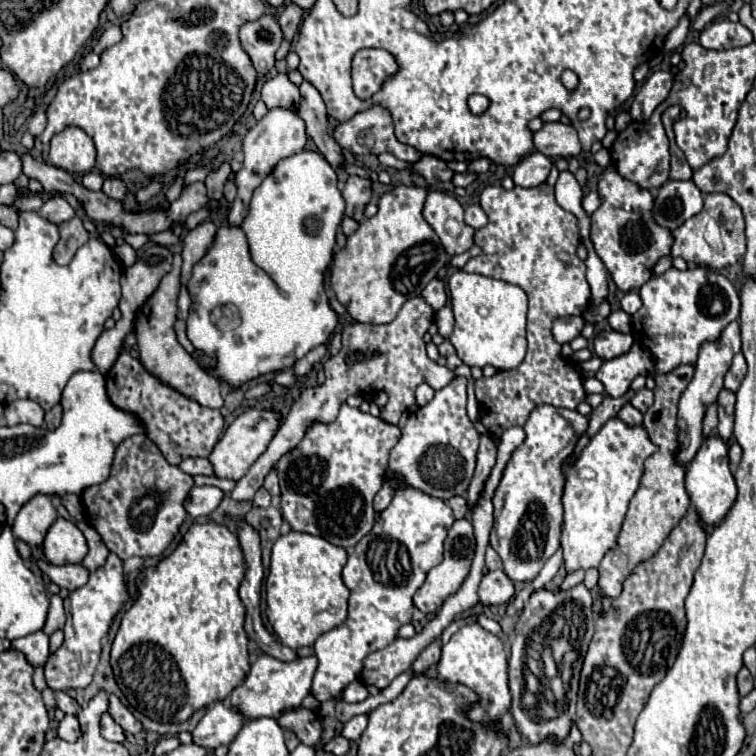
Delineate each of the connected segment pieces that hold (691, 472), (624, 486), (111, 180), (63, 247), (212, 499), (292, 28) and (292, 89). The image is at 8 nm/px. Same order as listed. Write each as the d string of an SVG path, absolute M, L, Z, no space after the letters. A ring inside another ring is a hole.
M713 433L711 437L707 437L701 449L697 451L695 459L689 463L685 475L685 489L691 497L691 505L699 511L701 521L705 523L705 531L709 533L717 523L723 521L737 497L737 485L729 469L729 445L719 435Z
M609 419L603 429L589 441L589 445L575 457L571 465L569 459L563 463L561 471L565 475L563 487L563 559L567 571L599 567L603 555L615 547L617 533L629 509L639 481L643 477L643 463L651 451L657 447L649 441L643 427L627 427L621 419ZM587 467L593 473L581 473Z
M107 177L105 183L103 183L103 193L111 199L117 199L117 201L123 201L125 193L127 193L127 185L125 181L117 179L117 177Z
M73 217L73 219L65 221L65 223L61 223L59 231L61 231L61 241L55 247L55 255L53 257L55 257L55 261L59 265L67 265L71 261L73 253L83 243L87 243L89 233L85 231L85 227L83 227L83 223L81 223L79 217Z
M193 487L185 501L185 511L193 519L207 517L221 503L221 499L223 499L223 491L217 487Z
M287 3L285 11L279 15L279 27L281 27L281 31L283 31L283 39L285 39L285 41L291 41L291 39L295 37L301 19L303 19L303 11L301 11L297 5Z
M275 75L273 79L265 81L263 89L261 89L261 101L267 105L267 109L273 107L289 107L289 109L297 109L299 103L299 87L293 85L287 75Z

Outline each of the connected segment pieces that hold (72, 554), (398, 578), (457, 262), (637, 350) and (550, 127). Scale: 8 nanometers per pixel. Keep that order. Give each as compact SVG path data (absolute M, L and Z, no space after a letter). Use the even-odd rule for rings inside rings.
M57 517L57 521L49 527L45 535L43 553L53 565L81 563L87 555L87 543L73 521Z
M393 483L393 487L395 487L395 497L393 497L391 505L383 513L379 513L379 517L373 525L373 531L357 543L353 555L349 555L349 561L343 567L343 583L351 591L347 621L341 627L335 627L333 631L321 635L313 645L315 655L319 659L319 667L313 677L313 695L319 701L327 701L327 699L339 695L349 683L353 683L361 675L363 659L369 653L379 651L381 647L385 647L393 639L397 639L399 627L411 621L411 615L415 609L413 601L411 601L413 593L423 585L427 571L431 567L435 567L437 563L441 563L441 559L443 559L443 541L447 537L449 527L455 521L449 505L441 499L433 499L411 487L399 487L397 483Z
M473 245L473 247L471 247L467 252L452 257L450 264L455 268L462 269L471 257L475 257L475 255L479 255L479 253L481 253L481 249L479 249L477 245Z
M635 343L629 353L605 361L601 369L595 373L595 377L605 385L605 393L609 397L623 397L637 375L651 375L653 371L653 357L649 355L649 351L645 351L645 347Z
M545 123L535 135L535 149L543 155L555 159L555 157L577 157L581 153L577 131L571 125L563 123Z

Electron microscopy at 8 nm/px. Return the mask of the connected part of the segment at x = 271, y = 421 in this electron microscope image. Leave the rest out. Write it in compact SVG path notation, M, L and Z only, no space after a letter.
M253 407L253 409L245 411L245 413L241 413L227 427L227 431L223 433L223 439L217 443L217 447L209 455L209 461L211 461L211 465L215 469L215 475L239 481L249 471L249 467L259 459L259 455L265 453L267 445L271 443L271 439L275 437L279 427L281 427L281 413L277 413L273 409Z

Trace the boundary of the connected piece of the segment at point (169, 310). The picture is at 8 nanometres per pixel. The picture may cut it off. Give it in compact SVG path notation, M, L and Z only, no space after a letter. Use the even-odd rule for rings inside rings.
M181 255L173 257L171 271L161 279L157 291L147 299L147 303L137 311L135 319L135 335L137 335L137 347L139 347L139 359L145 365L145 369L157 379L161 379L165 385L177 389L185 397L197 401L201 407L221 409L223 397L221 397L221 385L219 381L209 375L175 339L175 319L177 319L177 295L181 291Z

